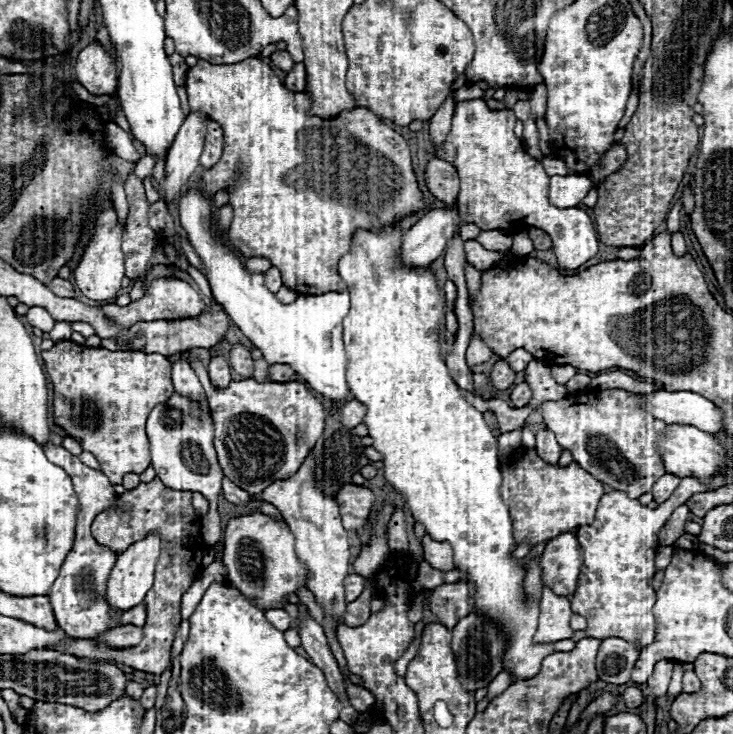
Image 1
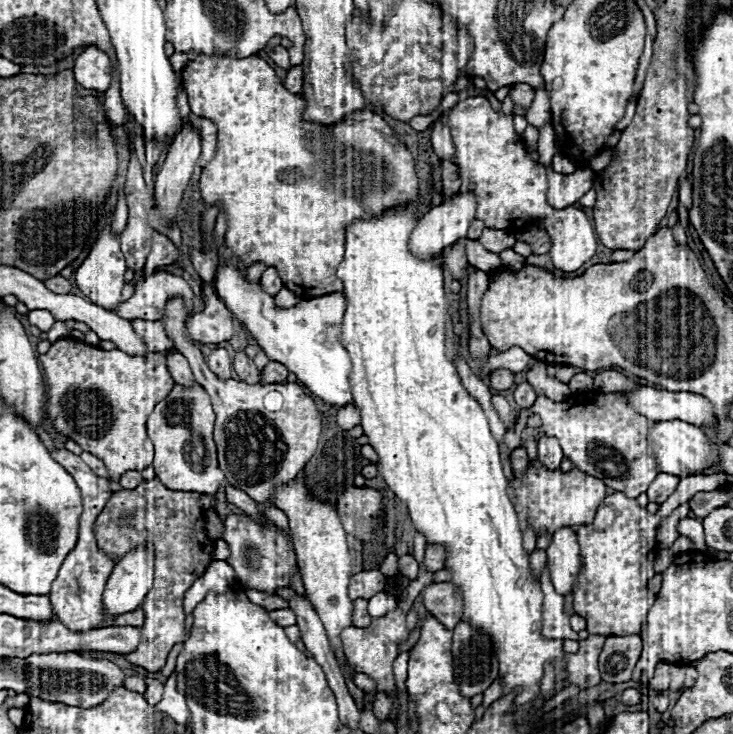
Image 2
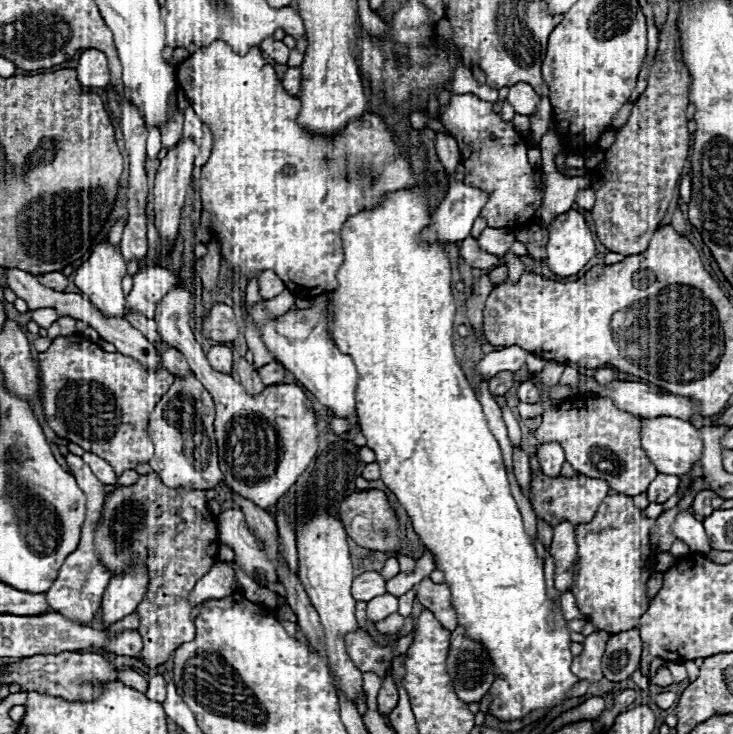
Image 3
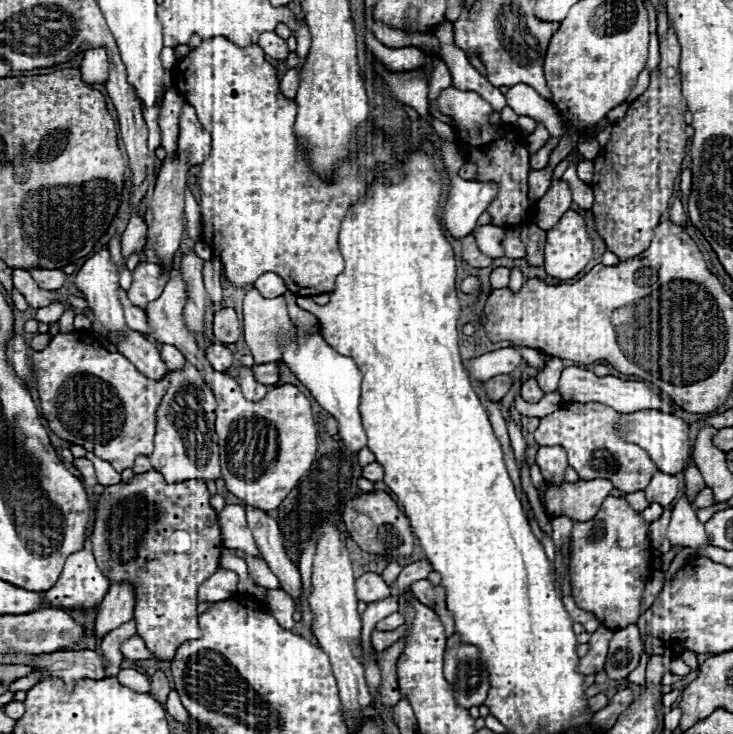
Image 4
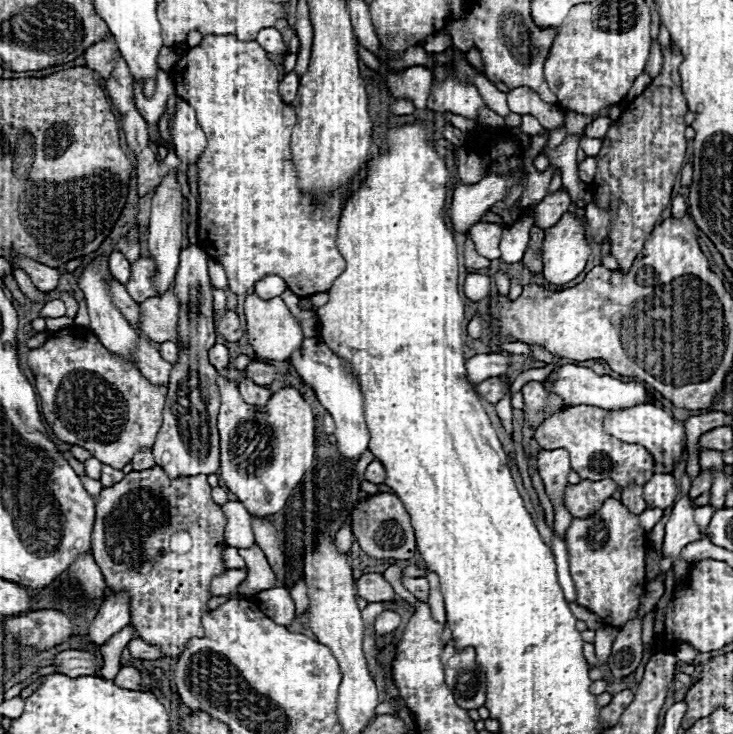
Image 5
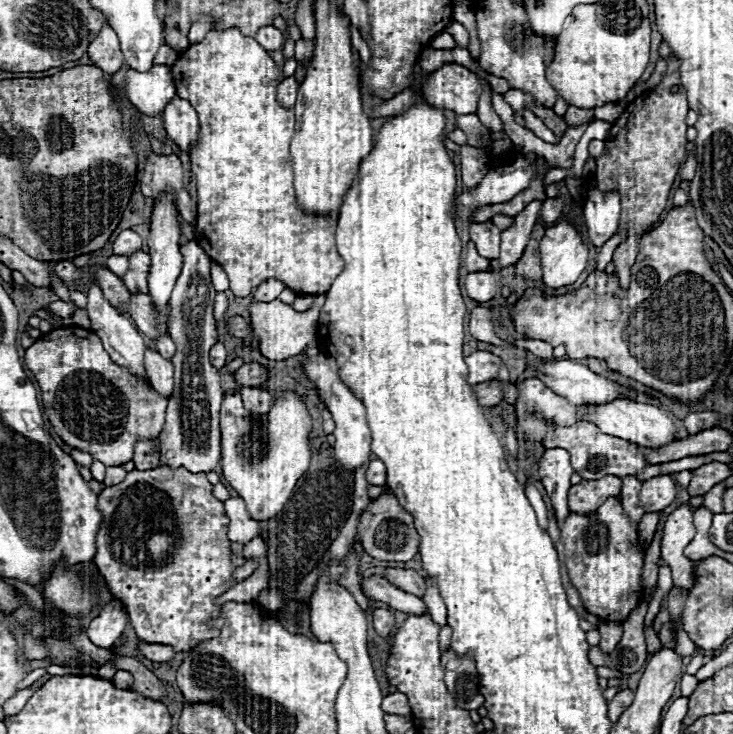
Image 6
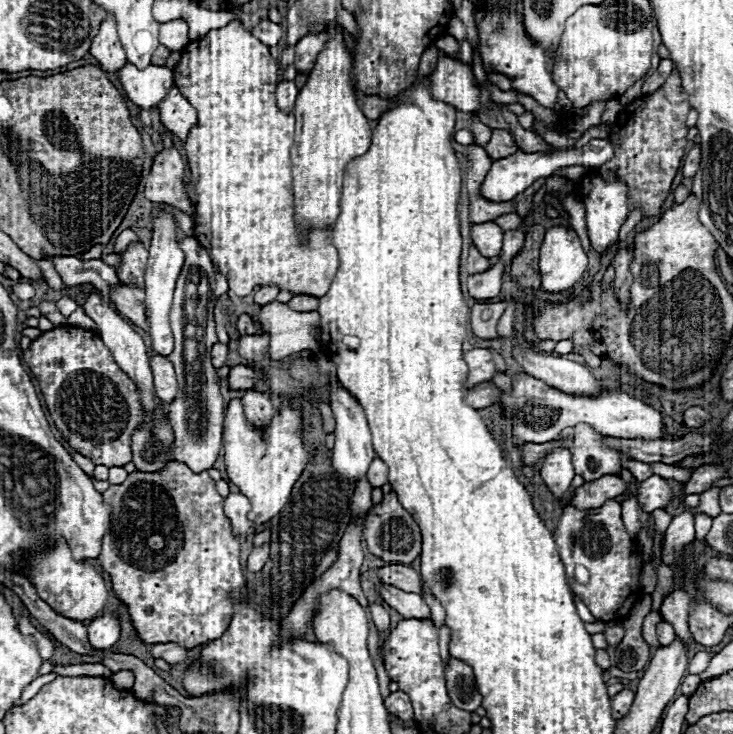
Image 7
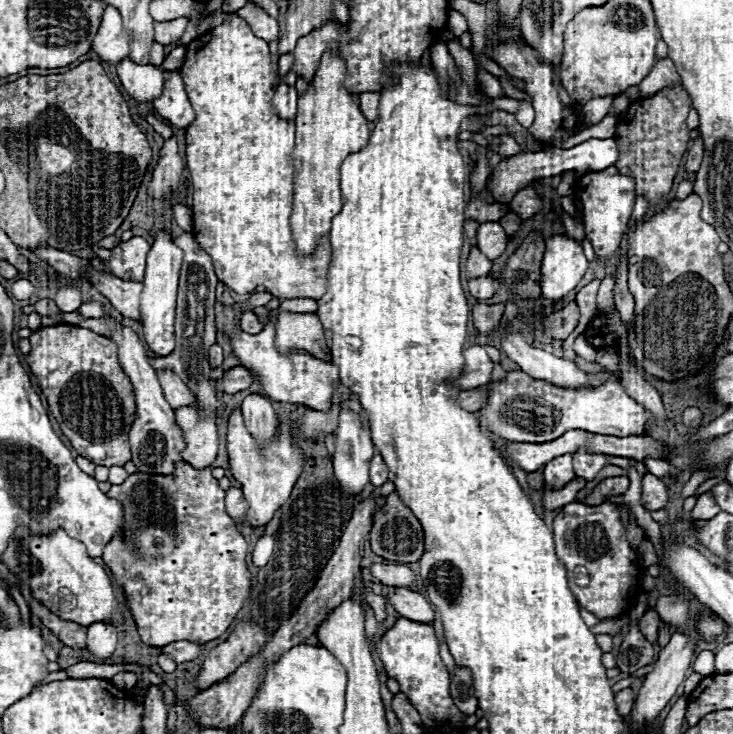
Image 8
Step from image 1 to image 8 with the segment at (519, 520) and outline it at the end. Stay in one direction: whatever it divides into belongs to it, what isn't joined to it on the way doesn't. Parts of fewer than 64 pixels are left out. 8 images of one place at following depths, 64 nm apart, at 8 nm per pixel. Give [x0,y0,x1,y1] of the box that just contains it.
[580,476,630,506]

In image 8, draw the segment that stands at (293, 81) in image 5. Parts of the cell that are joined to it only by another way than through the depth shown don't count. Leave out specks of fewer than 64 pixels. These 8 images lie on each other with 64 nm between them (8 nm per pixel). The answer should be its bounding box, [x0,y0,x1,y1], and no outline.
[274,82,298,120]

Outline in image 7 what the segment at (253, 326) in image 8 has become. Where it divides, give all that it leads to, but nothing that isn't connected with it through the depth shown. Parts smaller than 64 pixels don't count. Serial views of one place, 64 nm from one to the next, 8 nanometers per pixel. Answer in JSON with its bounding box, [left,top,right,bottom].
[236,314,258,336]

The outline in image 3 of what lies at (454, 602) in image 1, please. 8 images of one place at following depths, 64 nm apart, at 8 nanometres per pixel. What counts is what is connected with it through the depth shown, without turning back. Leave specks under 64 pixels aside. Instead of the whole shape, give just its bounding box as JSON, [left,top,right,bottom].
[416,578,456,632]

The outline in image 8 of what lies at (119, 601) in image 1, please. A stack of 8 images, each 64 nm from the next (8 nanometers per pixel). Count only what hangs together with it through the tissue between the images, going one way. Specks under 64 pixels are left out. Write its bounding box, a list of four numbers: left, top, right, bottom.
[86,622,118,660]

